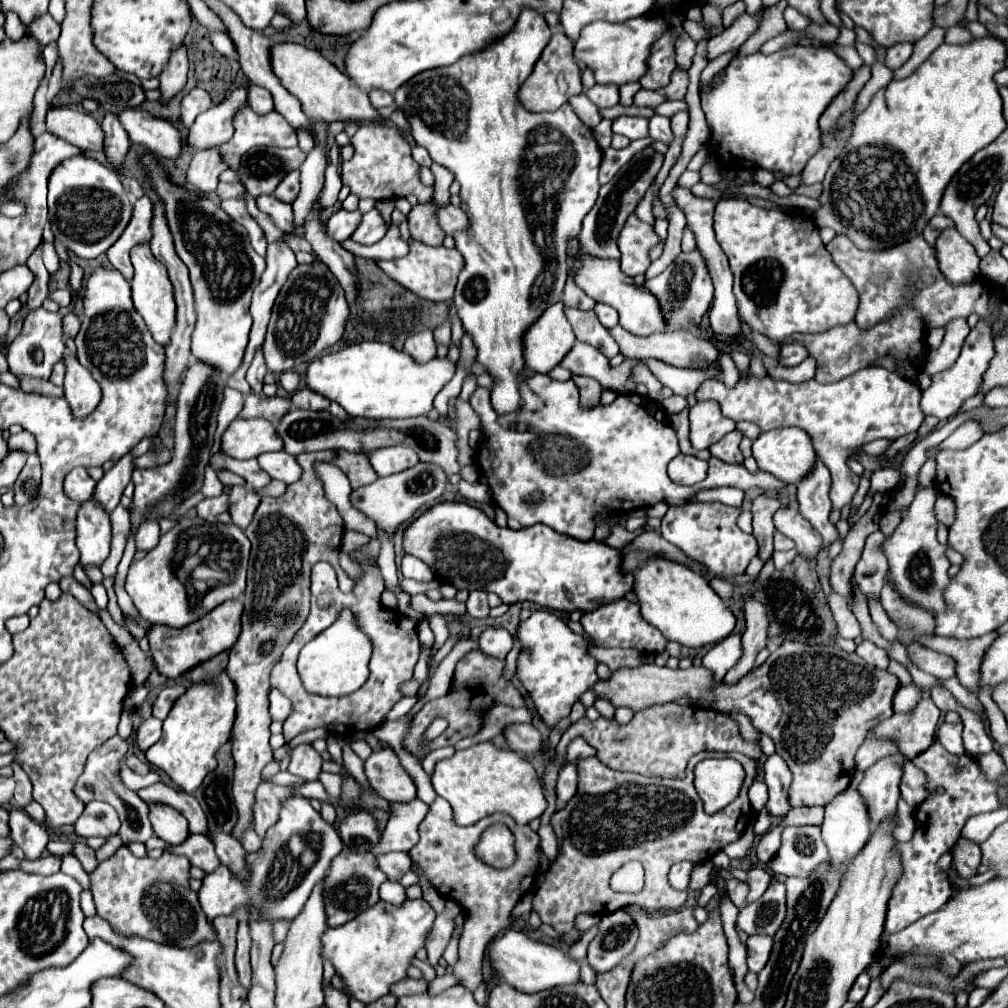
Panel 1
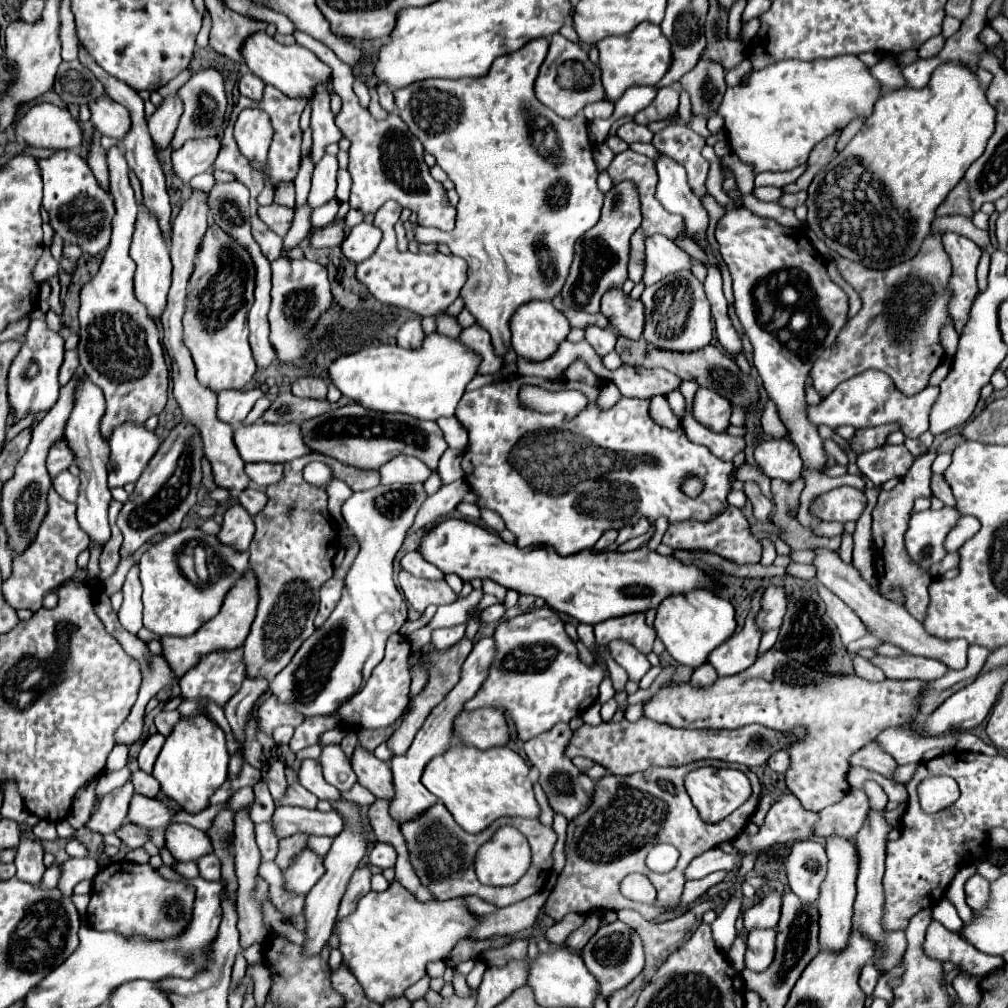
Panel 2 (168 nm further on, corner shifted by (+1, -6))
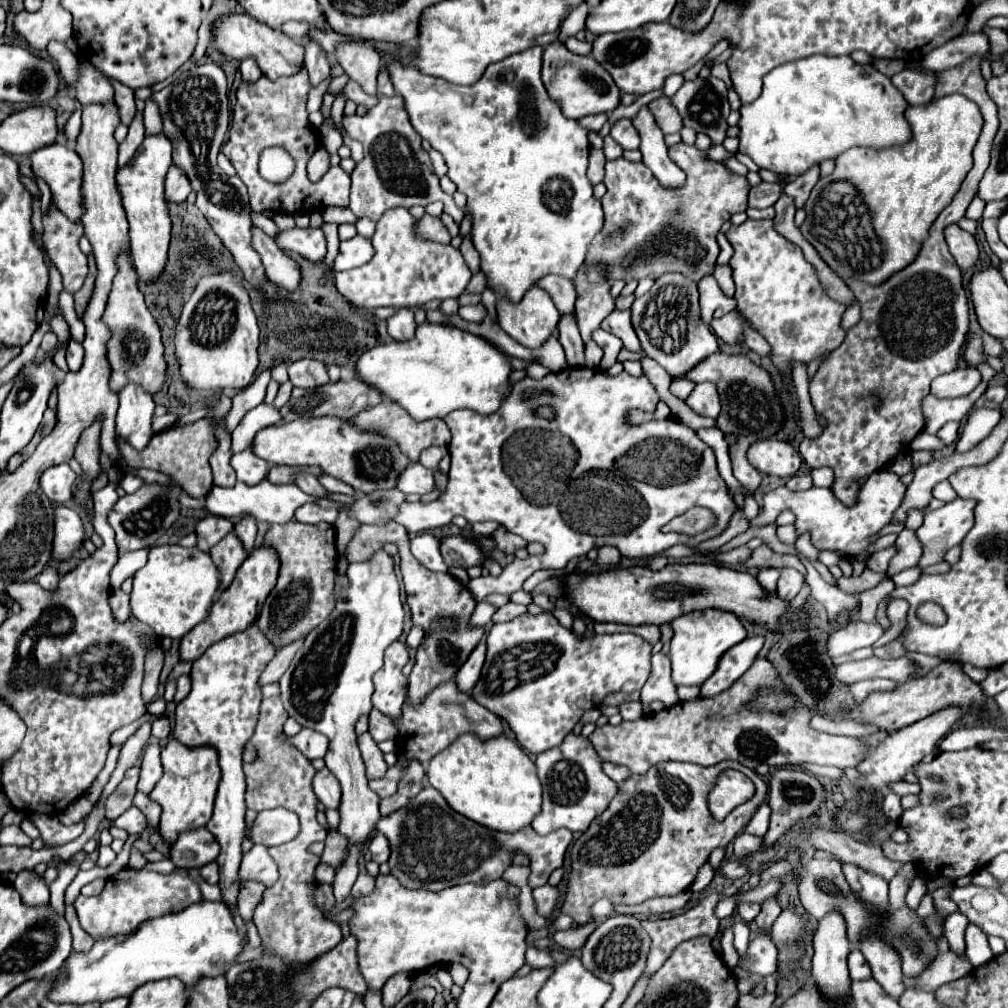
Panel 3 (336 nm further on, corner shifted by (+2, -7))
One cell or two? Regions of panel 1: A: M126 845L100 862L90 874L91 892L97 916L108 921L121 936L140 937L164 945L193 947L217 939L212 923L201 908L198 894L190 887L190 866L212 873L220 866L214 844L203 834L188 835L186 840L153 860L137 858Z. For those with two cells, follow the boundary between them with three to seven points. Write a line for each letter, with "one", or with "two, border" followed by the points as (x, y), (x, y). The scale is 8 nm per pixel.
A: two, border (167, 850), (182, 854), (191, 864)

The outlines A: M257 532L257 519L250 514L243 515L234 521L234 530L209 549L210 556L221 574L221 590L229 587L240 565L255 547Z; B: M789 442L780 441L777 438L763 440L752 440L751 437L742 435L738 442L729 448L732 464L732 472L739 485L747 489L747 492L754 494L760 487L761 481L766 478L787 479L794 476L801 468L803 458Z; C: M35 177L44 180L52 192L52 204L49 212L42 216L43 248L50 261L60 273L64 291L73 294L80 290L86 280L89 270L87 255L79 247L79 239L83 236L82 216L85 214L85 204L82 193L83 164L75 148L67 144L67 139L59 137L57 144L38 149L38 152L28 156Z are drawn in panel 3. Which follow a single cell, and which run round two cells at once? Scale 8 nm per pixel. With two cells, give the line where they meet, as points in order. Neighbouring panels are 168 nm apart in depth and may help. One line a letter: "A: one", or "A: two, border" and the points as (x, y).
A: two, border (233, 530), (241, 541), (248, 552)
B: two, border (752, 440), (746, 450), (746, 457), (764, 477)
C: two, border (52, 202), (54, 207), (71, 221), (79, 223)

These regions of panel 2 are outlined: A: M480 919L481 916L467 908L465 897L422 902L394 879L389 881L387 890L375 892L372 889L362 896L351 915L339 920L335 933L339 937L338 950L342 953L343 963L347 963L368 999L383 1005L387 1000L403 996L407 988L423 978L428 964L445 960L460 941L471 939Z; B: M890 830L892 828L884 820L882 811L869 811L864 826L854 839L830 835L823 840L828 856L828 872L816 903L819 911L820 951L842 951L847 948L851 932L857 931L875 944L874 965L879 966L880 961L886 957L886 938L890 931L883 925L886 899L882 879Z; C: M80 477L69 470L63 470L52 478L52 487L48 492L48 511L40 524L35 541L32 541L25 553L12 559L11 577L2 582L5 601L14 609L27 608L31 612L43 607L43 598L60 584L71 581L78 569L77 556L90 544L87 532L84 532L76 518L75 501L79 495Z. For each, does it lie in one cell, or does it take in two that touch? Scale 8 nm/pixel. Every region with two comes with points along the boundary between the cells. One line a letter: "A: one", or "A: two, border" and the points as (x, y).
A: one
B: two, border (854, 839), (857, 869), (854, 881), (855, 895), (852, 903), (852, 930)
C: two, border (51, 487), (62, 497), (74, 503)

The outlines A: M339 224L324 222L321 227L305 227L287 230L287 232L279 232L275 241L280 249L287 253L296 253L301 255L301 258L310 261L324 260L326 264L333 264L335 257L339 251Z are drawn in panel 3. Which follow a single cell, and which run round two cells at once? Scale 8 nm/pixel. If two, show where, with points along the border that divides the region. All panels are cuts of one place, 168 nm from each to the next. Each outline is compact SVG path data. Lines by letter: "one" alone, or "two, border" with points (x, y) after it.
A: two, border (321, 225), (326, 241), (324, 259)

